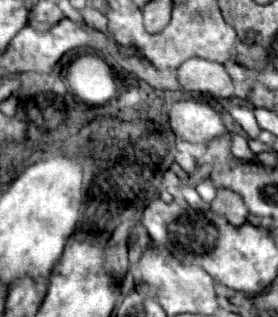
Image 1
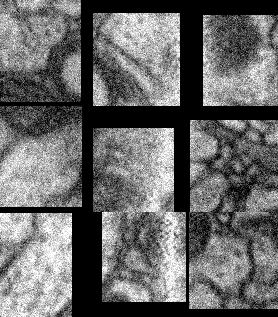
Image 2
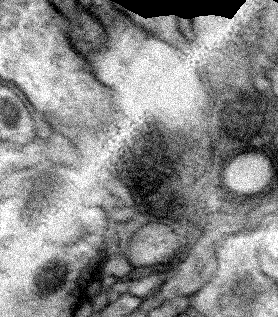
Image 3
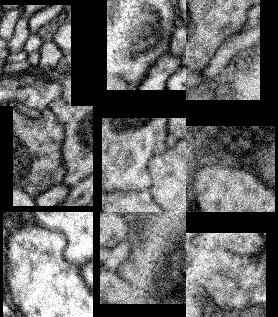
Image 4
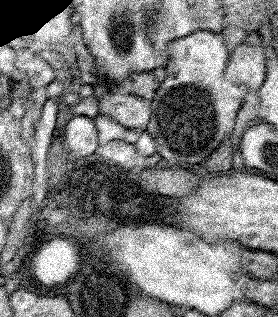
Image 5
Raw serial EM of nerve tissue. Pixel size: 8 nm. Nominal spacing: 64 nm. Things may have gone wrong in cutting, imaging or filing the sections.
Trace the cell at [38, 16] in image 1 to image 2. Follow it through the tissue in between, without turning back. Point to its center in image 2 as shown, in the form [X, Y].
[74, 1]

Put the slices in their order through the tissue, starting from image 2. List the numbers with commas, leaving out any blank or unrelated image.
2, 5, 4, 3, 1

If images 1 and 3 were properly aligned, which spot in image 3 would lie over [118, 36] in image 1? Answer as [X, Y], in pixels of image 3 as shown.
[272, 218]

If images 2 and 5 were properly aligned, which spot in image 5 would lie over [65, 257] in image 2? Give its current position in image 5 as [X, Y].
[219, 197]

